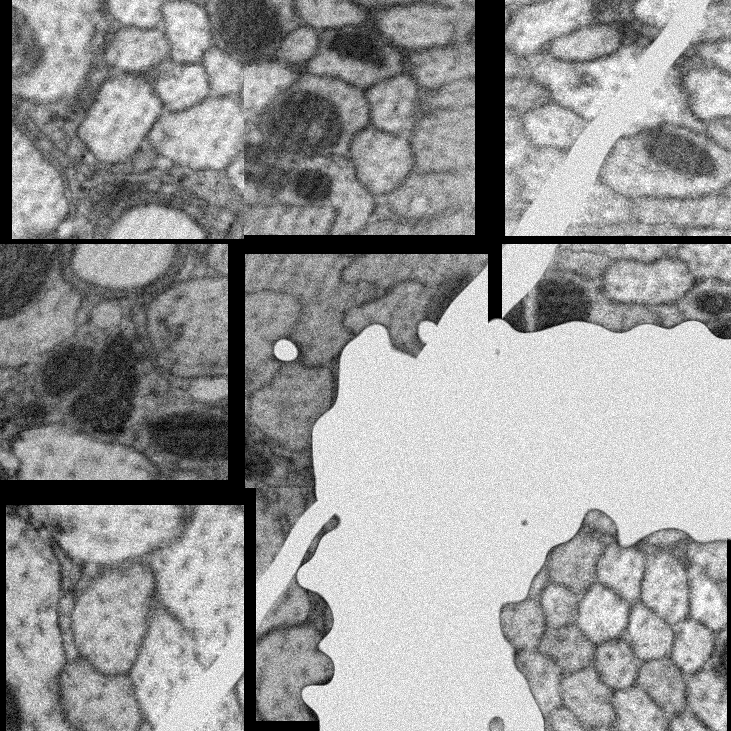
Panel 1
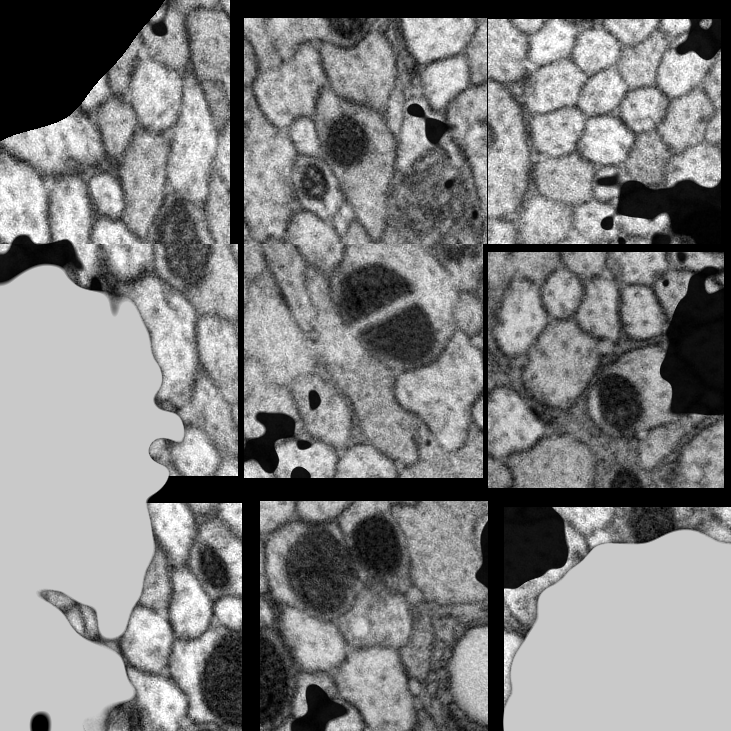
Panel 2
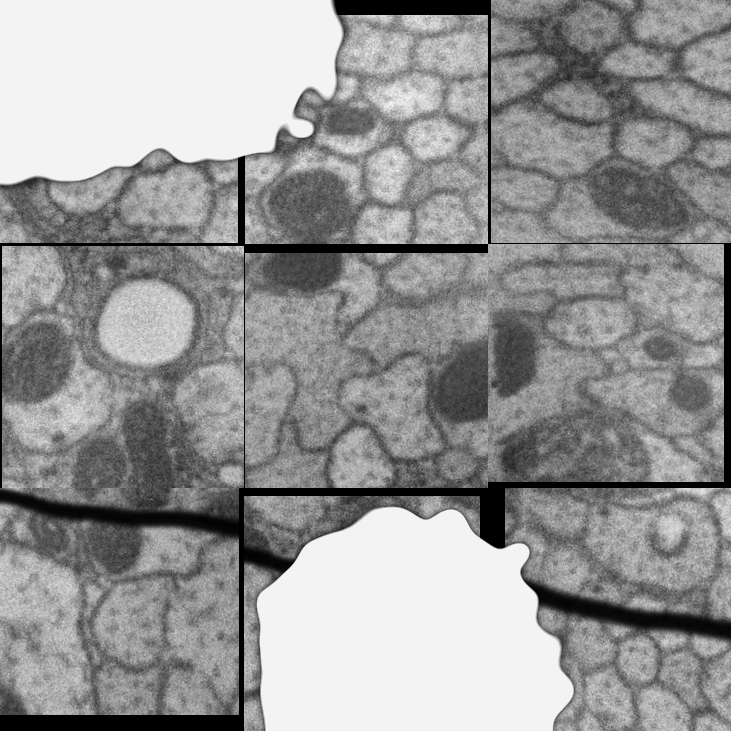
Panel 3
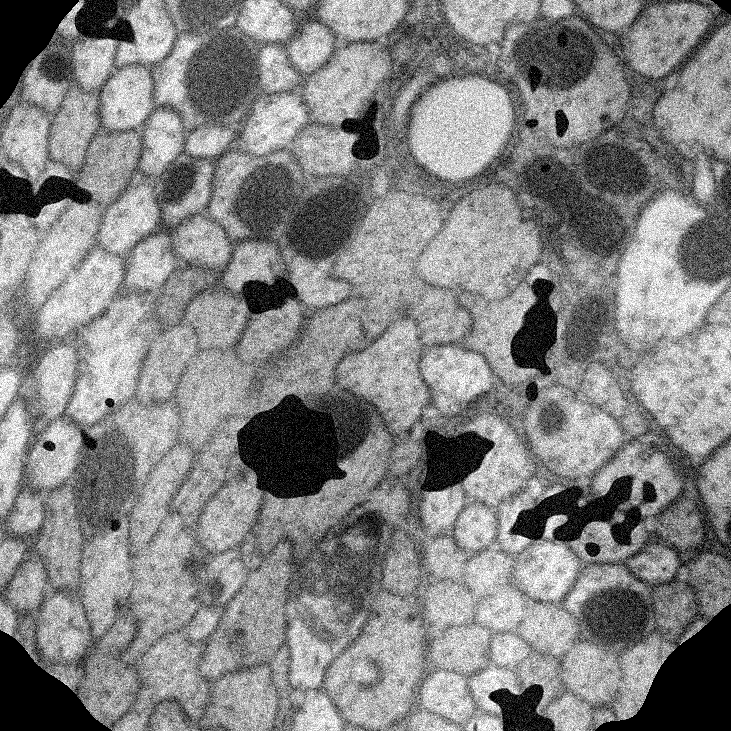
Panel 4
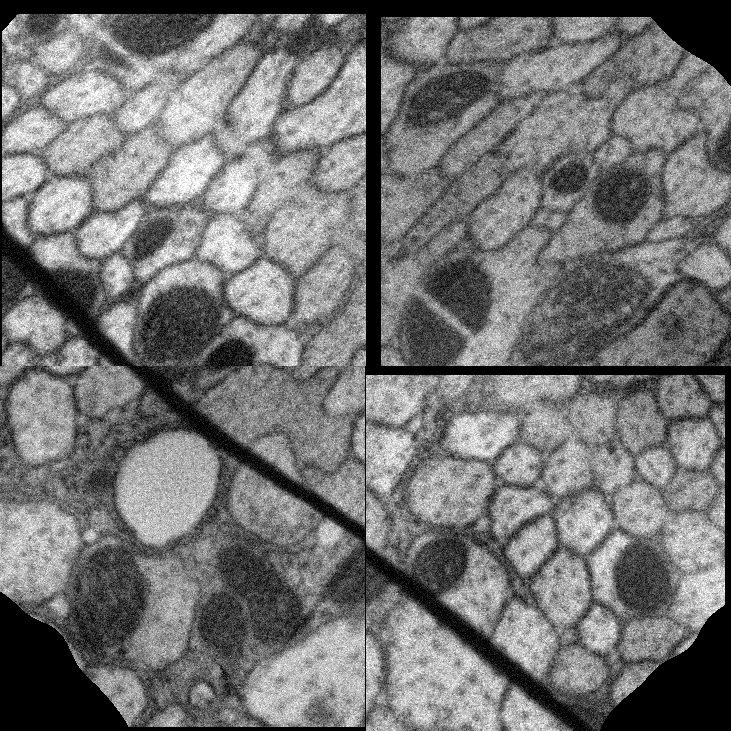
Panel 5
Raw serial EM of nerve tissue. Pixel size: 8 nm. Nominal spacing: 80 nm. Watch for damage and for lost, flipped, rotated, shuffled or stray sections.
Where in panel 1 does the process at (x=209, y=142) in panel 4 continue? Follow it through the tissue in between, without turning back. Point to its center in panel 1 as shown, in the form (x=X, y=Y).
(x=301, y=43)

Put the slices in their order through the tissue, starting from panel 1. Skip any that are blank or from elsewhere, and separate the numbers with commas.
1, 5, 2, 3, 4

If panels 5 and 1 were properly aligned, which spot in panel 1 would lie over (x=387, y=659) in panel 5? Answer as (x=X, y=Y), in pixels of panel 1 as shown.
(x=187, y=540)

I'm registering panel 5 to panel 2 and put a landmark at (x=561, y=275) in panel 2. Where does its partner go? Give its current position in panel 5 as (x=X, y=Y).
(x=541, y=455)

